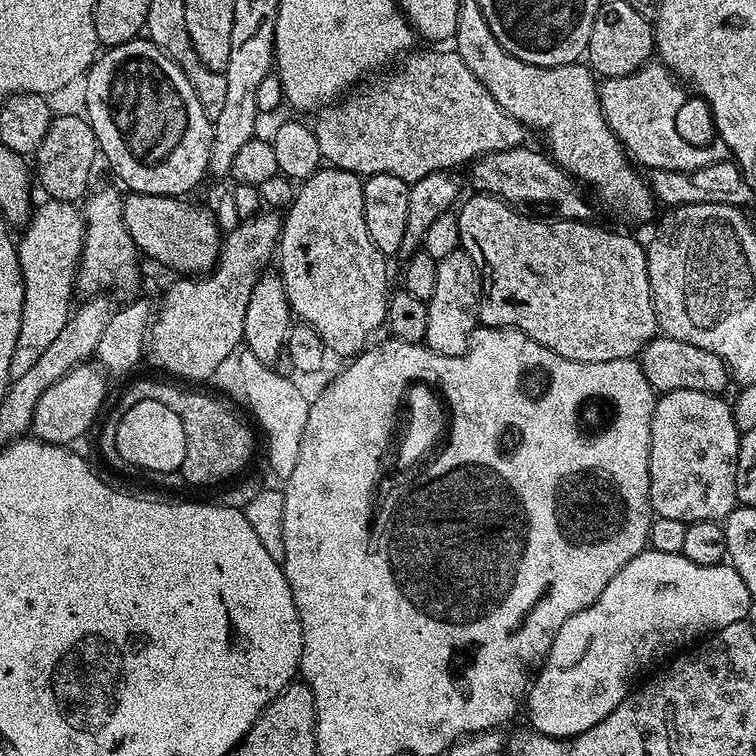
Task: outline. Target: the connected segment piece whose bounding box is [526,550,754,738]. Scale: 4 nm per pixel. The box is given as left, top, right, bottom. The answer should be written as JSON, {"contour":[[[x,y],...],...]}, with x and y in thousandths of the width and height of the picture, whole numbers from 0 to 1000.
{"contour":[[[847,730],[833,738],[833,743],[828,743],[828,749],[823,749],[823,754],[817,754],[807,770],[802,770],[802,778],[780,803],[749,817],[749,823],[743,823],[735,835],[725,868],[708,890],[698,913],[696,942],[698,937],[698,952],[704,956],[700,959],[718,974],[742,976],[755,976],[780,966],[780,960],[796,955],[802,944],[807,944],[829,923],[843,901],[858,888],[856,884],[861,878],[872,880],[882,874],[906,854],[950,831],[988,821],[996,796],[997,791],[992,780],[987,780],[981,759],[976,759],[967,745],[923,749],[923,743],[913,743],[913,738],[901,731]]]}

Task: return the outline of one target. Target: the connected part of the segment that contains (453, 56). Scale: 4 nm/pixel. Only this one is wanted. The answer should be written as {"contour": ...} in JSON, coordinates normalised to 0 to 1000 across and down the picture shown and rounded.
{"contour":[[[541,67],[528,81],[529,91],[515,103],[513,112],[497,111],[478,122],[467,120],[448,135],[423,144],[417,155],[415,173],[423,205],[438,221],[470,228],[481,235],[495,230],[521,230],[521,235],[532,235],[532,241],[544,246],[570,228],[601,225],[598,222],[606,217],[618,218],[628,209],[685,196],[694,189],[694,165],[659,140],[648,119],[638,114],[631,101],[622,98],[622,87],[611,82],[604,69],[550,67]]]}

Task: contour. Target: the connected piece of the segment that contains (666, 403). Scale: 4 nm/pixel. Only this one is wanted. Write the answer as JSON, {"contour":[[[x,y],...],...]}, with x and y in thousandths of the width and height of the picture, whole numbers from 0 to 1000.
{"contour":[[[892,516],[869,528],[860,563],[860,664],[864,679],[907,694],[923,690],[956,690],[976,669],[974,618],[981,575],[968,552],[967,533],[952,521],[923,516]]]}

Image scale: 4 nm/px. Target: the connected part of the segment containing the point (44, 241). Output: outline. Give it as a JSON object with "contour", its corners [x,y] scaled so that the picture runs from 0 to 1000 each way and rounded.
{"contour":[[[60,263],[58,271],[49,274],[40,287],[40,295],[24,312],[21,335],[26,343],[26,361],[32,364],[32,398],[29,399],[29,426],[24,431],[24,452],[19,452],[19,474],[13,479],[12,504],[29,500],[50,479],[66,452],[77,447],[82,431],[87,431],[97,411],[95,386],[102,385],[101,354],[106,351],[106,332],[111,324],[111,287],[99,269],[89,270],[81,265]]]}

